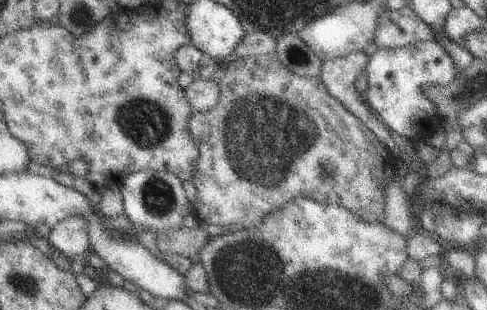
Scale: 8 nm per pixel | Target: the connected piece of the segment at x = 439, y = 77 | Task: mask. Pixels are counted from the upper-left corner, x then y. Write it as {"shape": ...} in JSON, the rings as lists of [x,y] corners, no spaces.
{"shape":[[[422,41],[395,49],[378,49],[369,56],[367,67],[368,88],[363,99],[379,120],[390,130],[415,142],[426,142],[432,134],[432,124],[440,122],[438,105],[422,94],[424,84],[447,85],[456,74],[453,58],[436,41]]]}

